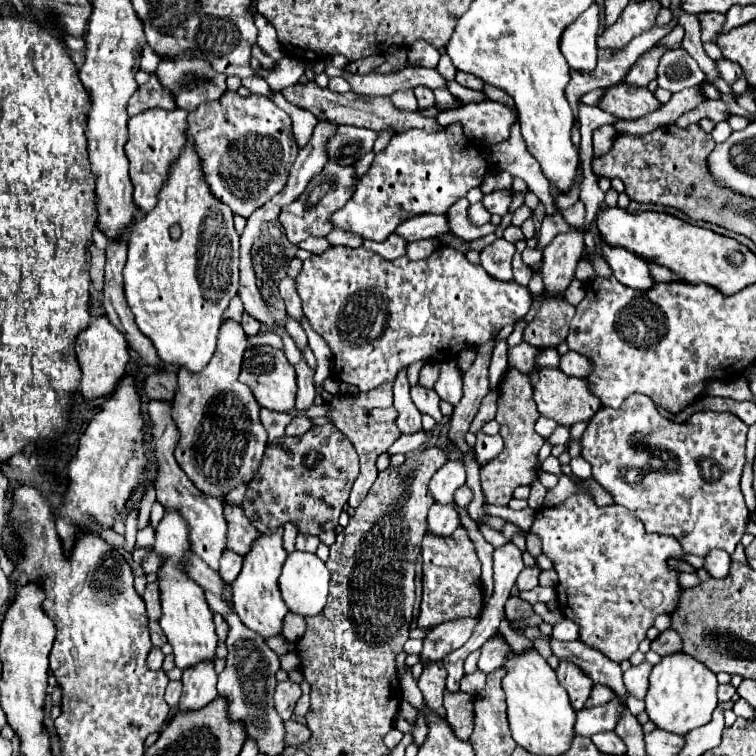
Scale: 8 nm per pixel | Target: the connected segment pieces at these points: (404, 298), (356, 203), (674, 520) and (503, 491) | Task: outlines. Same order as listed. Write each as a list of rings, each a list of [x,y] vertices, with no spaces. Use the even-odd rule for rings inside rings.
[[[332,246],[328,248],[322,256],[312,256],[306,258],[302,264],[302,270],[296,278],[296,292],[302,300],[302,310],[304,316],[310,320],[310,326],[328,342],[332,354],[334,354],[334,372],[338,376],[340,382],[352,384],[356,386],[360,392],[370,392],[376,386],[380,386],[382,382],[394,382],[394,376],[398,374],[398,368],[404,368],[412,362],[424,360],[424,362],[442,362],[442,360],[456,360],[458,352],[464,348],[478,348],[480,344],[484,344],[486,340],[490,340],[494,334],[498,334],[502,330],[502,326],[506,324],[516,324],[520,318],[524,318],[532,306],[530,300],[530,290],[526,286],[520,286],[516,282],[500,282],[496,278],[492,278],[482,266],[474,266],[466,260],[466,256],[454,248],[448,246],[438,246],[432,256],[428,256],[426,260],[420,262],[412,262],[406,256],[398,258],[398,260],[382,260],[382,256],[378,256],[376,252],[366,250],[364,246],[360,248],[348,248],[348,246]]]
[[[450,124],[442,132],[412,128],[396,132],[388,146],[376,154],[370,170],[360,178],[358,190],[346,208],[334,212],[334,226],[362,238],[382,242],[398,224],[418,214],[446,214],[470,188],[484,182],[490,170],[486,156],[462,132],[462,124]]]
[[[634,394],[622,408],[600,408],[590,418],[582,434],[582,456],[592,464],[592,478],[614,496],[616,504],[640,518],[646,532],[678,538],[686,554],[706,556],[714,548],[732,554],[748,522],[748,508],[740,490],[746,434],[748,426],[730,412],[698,412],[688,422],[674,424],[656,410],[648,396]]]
[[[508,370],[502,378],[502,400],[498,400],[498,416],[496,422],[500,424],[500,436],[504,440],[504,450],[496,458],[492,458],[488,464],[480,468],[480,482],[482,490],[486,494],[488,504],[496,506],[508,506],[514,488],[518,486],[532,486],[532,482],[538,478],[536,464],[538,464],[538,450],[544,444],[544,438],[536,434],[534,424],[538,420],[538,410],[532,400],[532,382],[526,374]]]

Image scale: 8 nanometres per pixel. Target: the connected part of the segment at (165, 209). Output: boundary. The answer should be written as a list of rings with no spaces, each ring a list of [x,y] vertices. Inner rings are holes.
[[[192,140],[182,150],[182,156],[172,164],[168,184],[158,194],[158,204],[140,222],[136,222],[134,228],[132,228],[132,234],[128,238],[128,262],[124,266],[124,292],[126,292],[126,302],[128,302],[128,306],[130,306],[132,314],[134,314],[136,326],[140,328],[140,332],[146,338],[150,338],[150,342],[154,344],[156,354],[158,354],[162,364],[176,366],[176,368],[186,368],[188,372],[194,372],[194,374],[202,372],[202,368],[208,366],[208,362],[210,362],[210,358],[214,356],[214,350],[216,350],[216,340],[218,340],[218,330],[220,330],[220,324],[222,324],[222,314],[228,308],[228,302],[238,294],[238,234],[234,230],[230,208],[226,208],[226,204],[222,204],[220,200],[214,200],[214,196],[210,196],[210,190],[206,188],[206,184],[204,184],[204,180],[200,176],[200,160],[198,160],[198,154],[194,152],[194,142]],[[174,224],[178,224],[180,230],[182,230],[180,238],[170,236],[170,228]],[[204,294],[214,294],[214,302],[208,300]]]

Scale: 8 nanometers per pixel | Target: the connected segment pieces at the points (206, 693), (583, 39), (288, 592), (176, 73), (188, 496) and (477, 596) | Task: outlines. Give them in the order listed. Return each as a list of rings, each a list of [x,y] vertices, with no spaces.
[[[212,662],[198,664],[194,668],[184,670],[182,684],[184,684],[184,692],[182,692],[180,704],[178,704],[178,708],[182,712],[200,710],[200,708],[210,704],[218,696],[216,672],[214,672]]]
[[[592,4],[586,12],[582,12],[582,16],[578,16],[578,20],[574,20],[574,24],[570,24],[570,28],[564,30],[560,50],[570,68],[582,72],[590,72],[590,68],[594,68],[598,54],[598,26],[598,6]]]
[[[298,550],[288,554],[278,582],[290,612],[316,616],[326,606],[330,572],[316,554]]]
[[[186,52],[178,54],[174,58],[162,56],[162,62],[158,64],[154,76],[158,78],[158,82],[166,90],[170,90],[170,94],[174,96],[176,106],[184,108],[188,112],[192,112],[194,108],[198,108],[198,104],[204,104],[206,100],[218,100],[218,96],[222,96],[222,92],[226,92],[226,76],[214,72],[210,68],[210,64],[206,64],[206,60],[188,56]]]
[[[152,400],[148,406],[150,422],[152,422],[152,436],[154,436],[154,454],[156,454],[156,472],[154,472],[154,488],[156,488],[156,500],[164,506],[166,512],[176,510],[188,524],[188,540],[190,550],[198,554],[212,570],[218,572],[220,556],[224,554],[226,546],[226,518],[224,518],[224,506],[220,498],[206,496],[198,492],[198,488],[184,476],[180,466],[174,458],[174,448],[178,442],[178,430],[174,428],[172,416],[170,416],[170,402],[156,402]]]
[[[458,526],[454,534],[444,538],[426,534],[422,540],[422,604],[416,620],[418,628],[430,630],[448,620],[478,618],[484,608],[480,572],[480,560],[464,526]]]

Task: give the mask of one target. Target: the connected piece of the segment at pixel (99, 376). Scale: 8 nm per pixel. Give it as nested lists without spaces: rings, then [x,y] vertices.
[[[106,316],[92,318],[90,326],[84,332],[80,332],[80,336],[76,340],[76,356],[78,356],[80,368],[82,368],[80,392],[86,400],[110,396],[110,392],[114,392],[118,380],[124,376],[124,368],[130,360],[126,338],[110,324],[110,320],[106,320]]]

